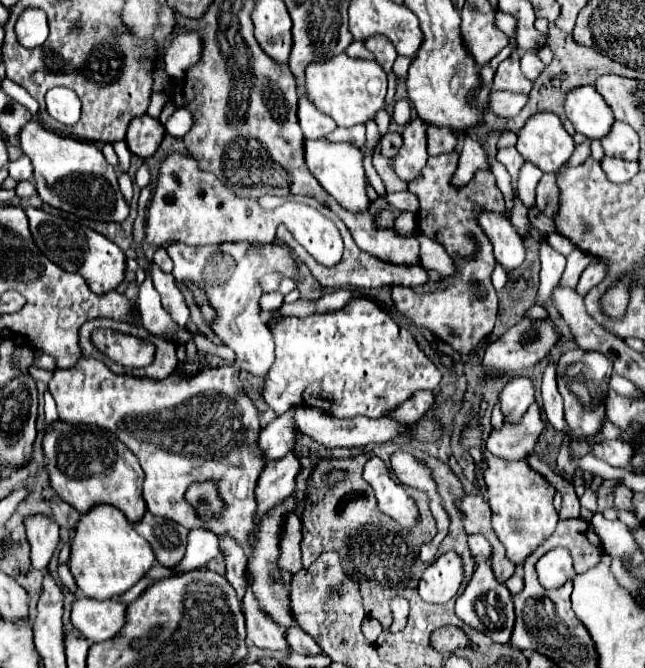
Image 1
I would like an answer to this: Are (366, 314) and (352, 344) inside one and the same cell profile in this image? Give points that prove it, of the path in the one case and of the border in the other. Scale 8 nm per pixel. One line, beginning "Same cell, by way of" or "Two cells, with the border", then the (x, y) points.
Same cell, by way of (355, 328)

